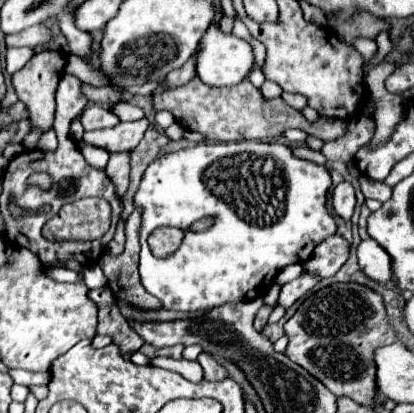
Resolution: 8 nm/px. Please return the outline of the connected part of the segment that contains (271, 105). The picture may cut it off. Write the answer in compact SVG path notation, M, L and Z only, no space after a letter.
M195 77L177 89L155 95L153 109L171 111L173 117L177 119L177 123L183 125L185 129L205 133L207 139L221 141L221 143L235 143L235 141L245 141L245 139L263 141L263 139L271 139L271 137L281 137L283 131L287 131L291 127L301 129L323 141L335 141L347 129L345 121L329 119L329 117L319 117L315 123L309 123L301 115L301 111L287 105L281 97L265 99L261 89L253 87L253 83L249 79L243 79L239 85L233 85L233 87L209 87L209 85L203 85L199 81L199 77Z

